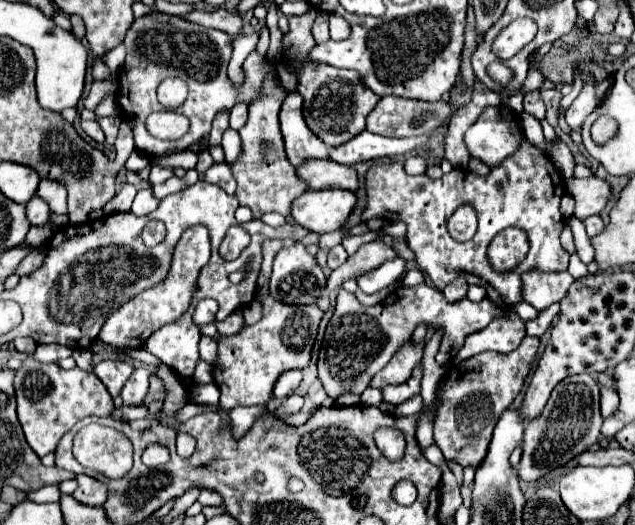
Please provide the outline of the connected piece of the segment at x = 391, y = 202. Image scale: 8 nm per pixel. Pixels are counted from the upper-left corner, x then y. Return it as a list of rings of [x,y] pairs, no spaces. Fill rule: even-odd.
[[[521,137],[521,149],[517,149],[517,153],[513,153],[513,157],[509,157],[501,165],[497,165],[497,169],[491,169],[489,175],[483,177],[483,175],[467,173],[462,169],[453,169],[437,181],[429,179],[427,175],[413,175],[411,177],[403,171],[401,163],[375,163],[367,171],[365,189],[367,189],[367,209],[363,211],[363,221],[369,221],[371,217],[395,221],[395,213],[397,213],[397,219],[407,225],[407,245],[413,251],[419,269],[430,277],[433,285],[439,291],[443,291],[461,273],[471,273],[471,275],[477,275],[481,285],[487,289],[487,299],[491,299],[493,305],[497,305],[497,309],[501,309],[501,315],[495,317],[485,329],[481,329],[479,333],[473,333],[465,339],[465,345],[457,353],[457,361],[465,361],[481,351],[509,353],[509,351],[517,349],[519,341],[525,337],[525,321],[515,313],[515,305],[523,301],[523,297],[521,297],[521,273],[529,271],[529,269],[565,271],[567,263],[569,263],[569,253],[559,243],[559,235],[565,227],[563,215],[559,213],[559,201],[565,195],[565,181],[559,177],[559,173],[555,171],[553,163],[547,159],[547,155],[541,149],[537,149],[535,145],[531,145],[527,137]],[[463,203],[467,203],[475,209],[477,219],[479,219],[479,229],[471,241],[459,243],[459,241],[449,237],[447,221],[455,213],[455,209],[461,207]],[[511,225],[515,225],[515,227],[519,225],[521,229],[525,229],[529,235],[529,241],[533,241],[533,263],[521,263],[517,267],[517,271],[511,271],[511,273],[495,273],[487,261],[487,247],[489,247],[489,241],[501,229],[511,227]]]

